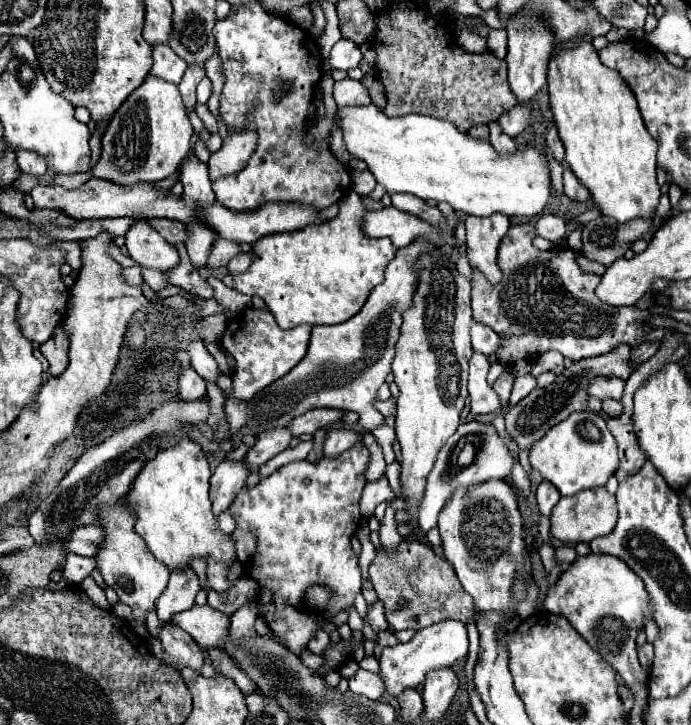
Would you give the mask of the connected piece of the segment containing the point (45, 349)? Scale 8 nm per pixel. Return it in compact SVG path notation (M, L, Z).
M62 325L56 329L56 333L50 341L40 345L40 353L50 363L52 377L58 377L66 371L66 367L68 367L68 339L66 339L66 331Z

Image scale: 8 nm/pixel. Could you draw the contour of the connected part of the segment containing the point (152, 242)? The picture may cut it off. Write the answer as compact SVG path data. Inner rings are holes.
M146 219L134 221L124 237L130 257L144 267L166 271L180 261L178 251L156 229L152 229Z

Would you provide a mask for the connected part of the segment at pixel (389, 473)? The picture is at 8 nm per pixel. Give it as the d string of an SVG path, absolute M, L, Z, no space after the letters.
M392 463L386 467L386 477L390 481L390 487L396 497L402 497L402 485L400 485L400 465Z

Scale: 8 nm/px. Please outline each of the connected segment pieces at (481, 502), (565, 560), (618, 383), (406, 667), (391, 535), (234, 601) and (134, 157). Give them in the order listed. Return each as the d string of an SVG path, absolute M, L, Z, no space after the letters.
M502 479L488 481L476 489L456 493L438 517L444 557L452 563L464 591L474 599L478 611L504 609L516 565L524 551L522 521L514 491Z
M558 547L556 549L556 559L560 559L560 563L564 565L564 567L568 567L570 563L574 563L576 561L576 557L578 557L578 553L576 553L576 549L574 547Z
M596 377L596 381L592 381L590 385L590 395L598 397L598 399L622 399L626 381L618 379L618 377Z
M440 621L426 629L420 629L414 635L414 639L410 639L408 643L400 643L396 647L384 647L380 655L380 669L382 669L380 677L384 679L384 685L386 685L384 697L390 697L390 695L396 697L406 687L416 687L424 683L426 673L432 669L454 665L458 659L468 655L468 645L470 645L468 631L462 621Z
M392 499L388 501L388 507L386 507L386 515L384 515L384 521L380 525L380 539L382 539L382 547L390 547L394 549L402 537L398 535L398 523L396 523L396 509L392 507Z
M243 576L225 593L219 593L210 589L208 591L208 605L231 616L242 605L256 599L258 593L259 587L256 581L249 576Z
M148 75L108 123L102 137L102 155L92 175L118 185L132 185L138 181L156 183L178 171L180 161L192 149L192 135L194 129L182 105L178 87L170 81L160 81L160 77Z

